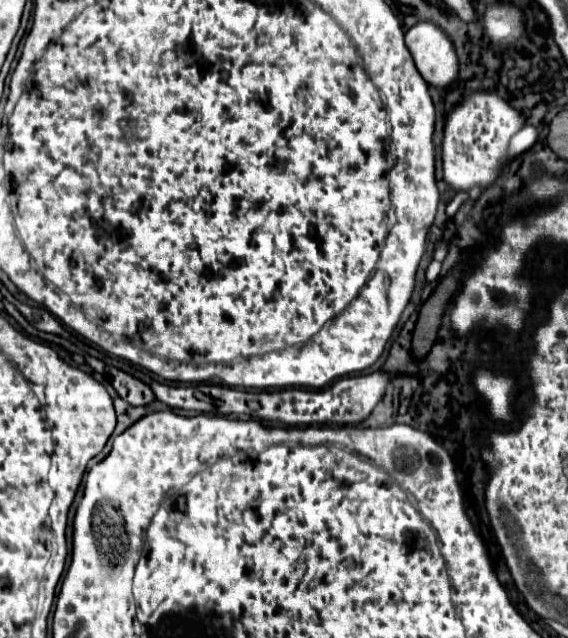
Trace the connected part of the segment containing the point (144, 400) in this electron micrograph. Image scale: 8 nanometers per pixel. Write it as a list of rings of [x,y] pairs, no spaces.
[[[113,369],[109,379],[111,379],[113,389],[119,393],[119,397],[123,397],[131,405],[149,405],[155,399],[149,385],[145,385],[143,381],[135,379],[119,369]]]

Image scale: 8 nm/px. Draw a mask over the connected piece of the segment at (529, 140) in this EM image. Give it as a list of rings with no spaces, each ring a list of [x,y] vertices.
[[[526,124],[511,139],[508,155],[509,157],[517,157],[530,149],[538,139],[538,129],[532,125]]]

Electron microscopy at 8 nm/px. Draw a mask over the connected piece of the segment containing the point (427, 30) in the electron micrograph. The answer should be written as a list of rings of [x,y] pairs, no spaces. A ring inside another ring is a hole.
[[[431,21],[417,23],[405,33],[405,43],[427,85],[449,89],[457,81],[459,67],[455,49],[437,25]]]

